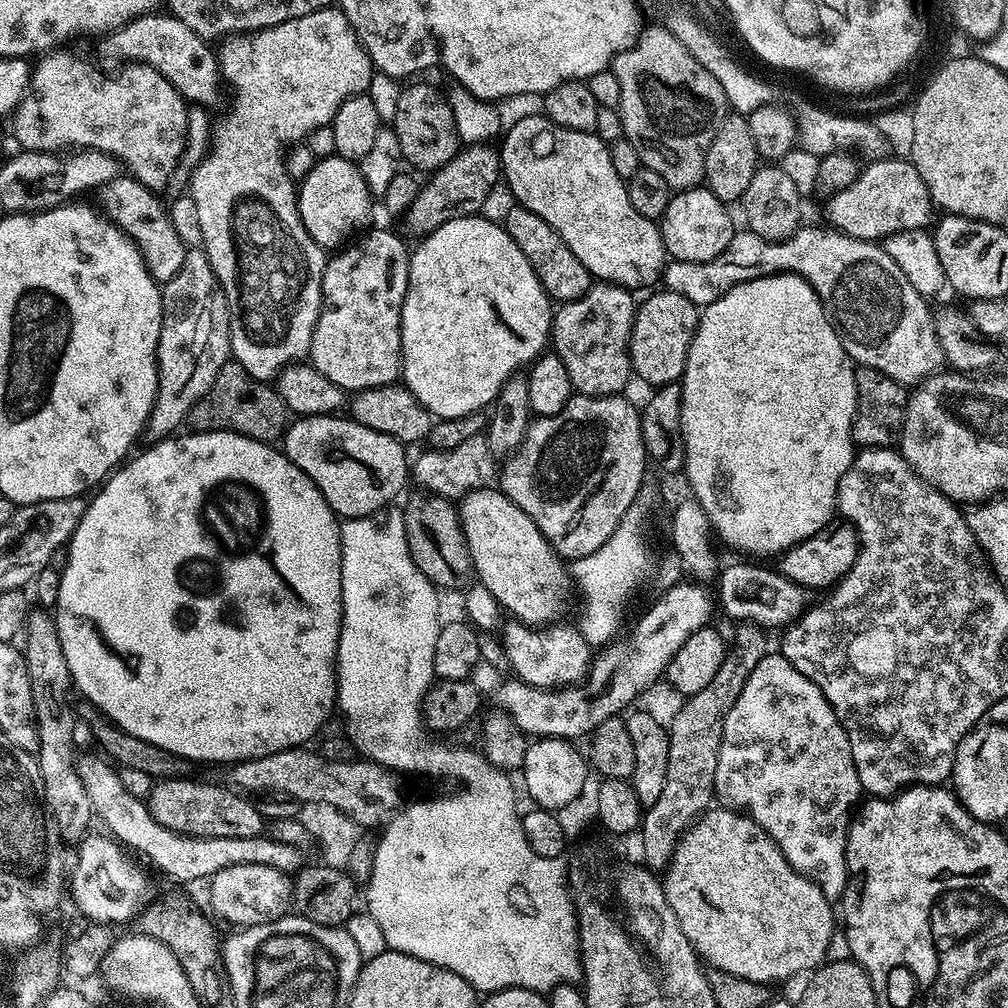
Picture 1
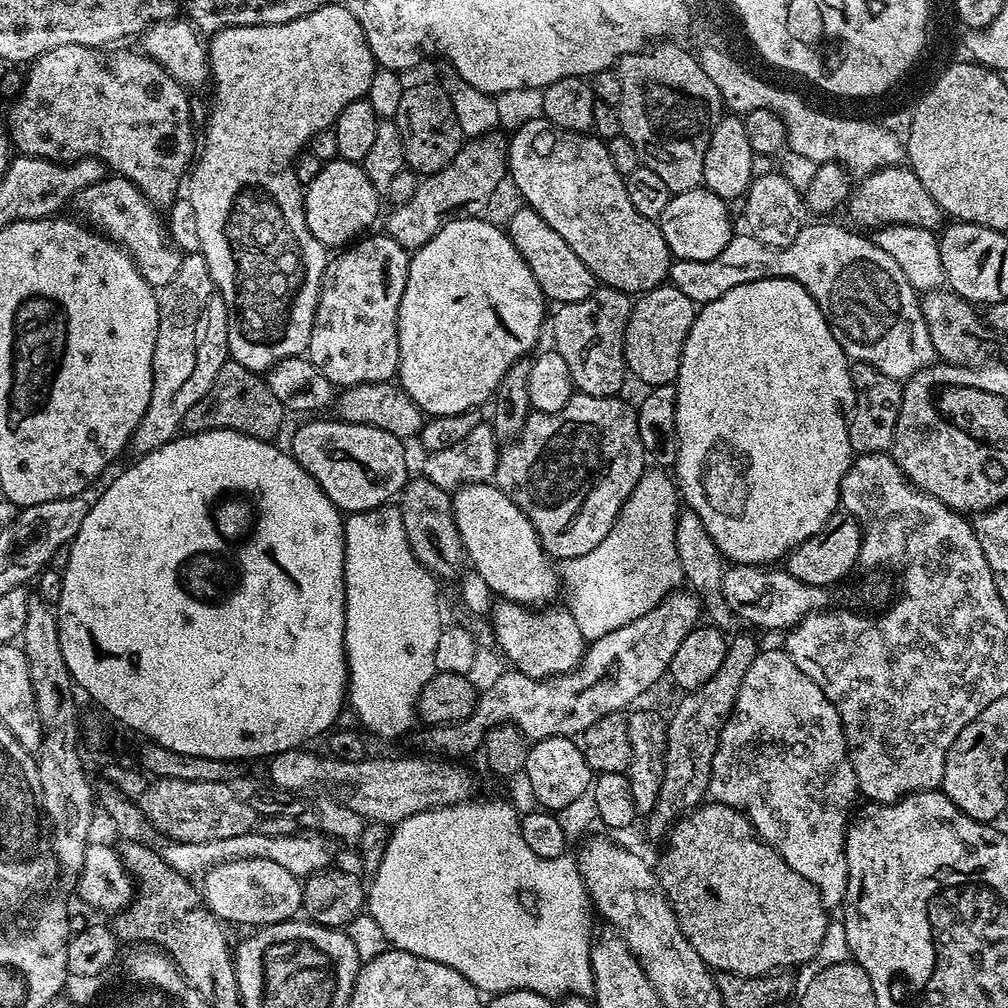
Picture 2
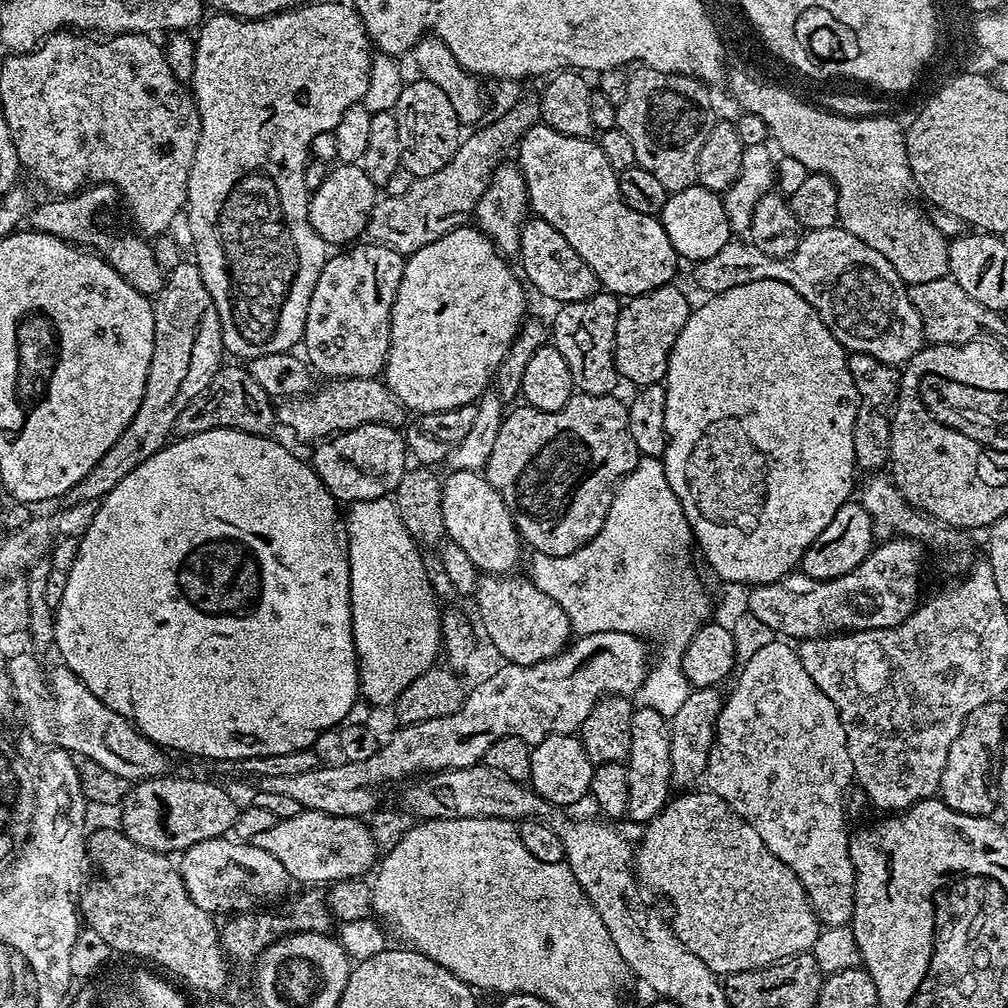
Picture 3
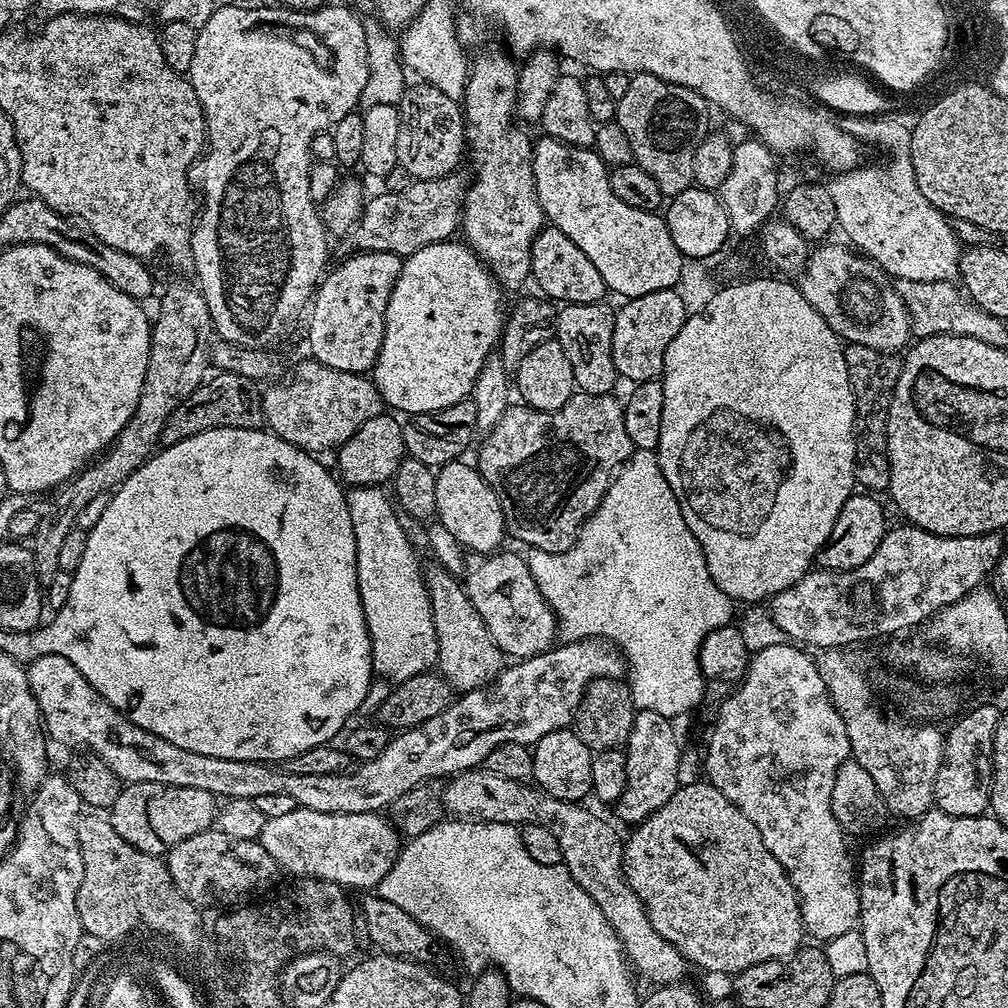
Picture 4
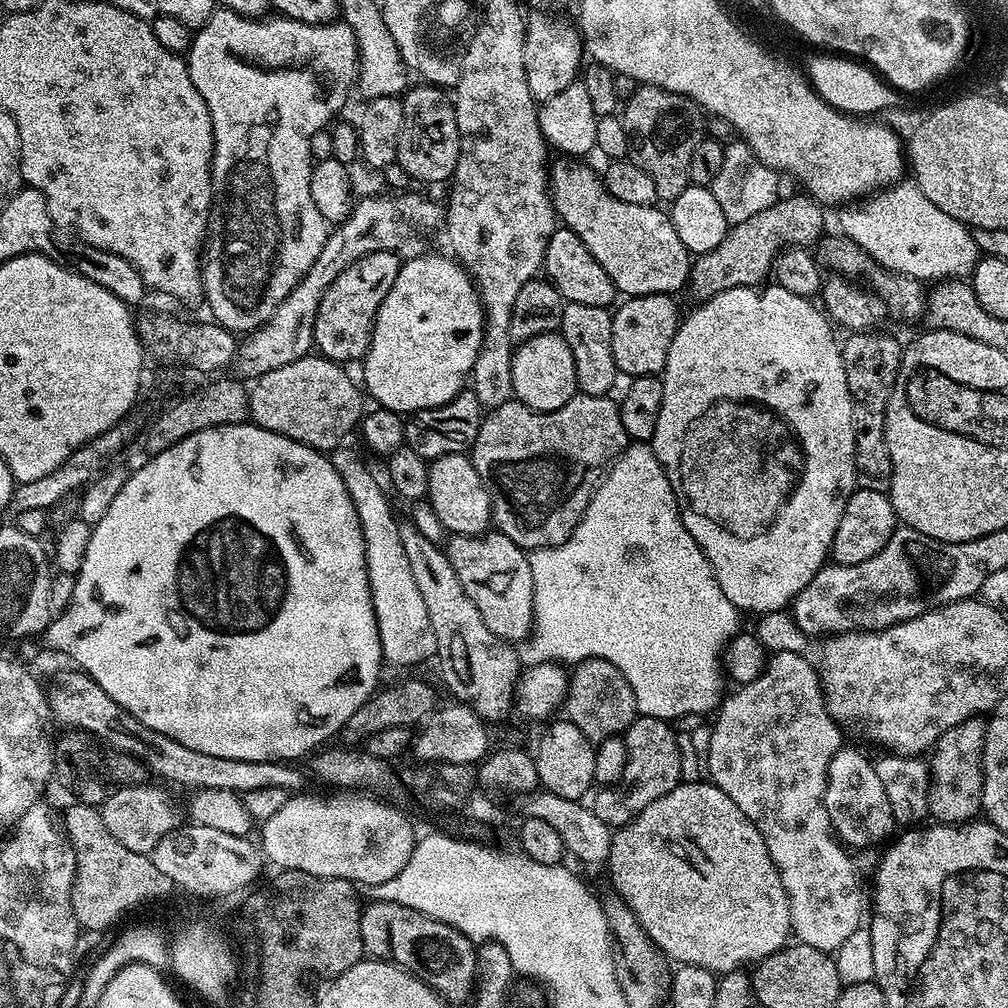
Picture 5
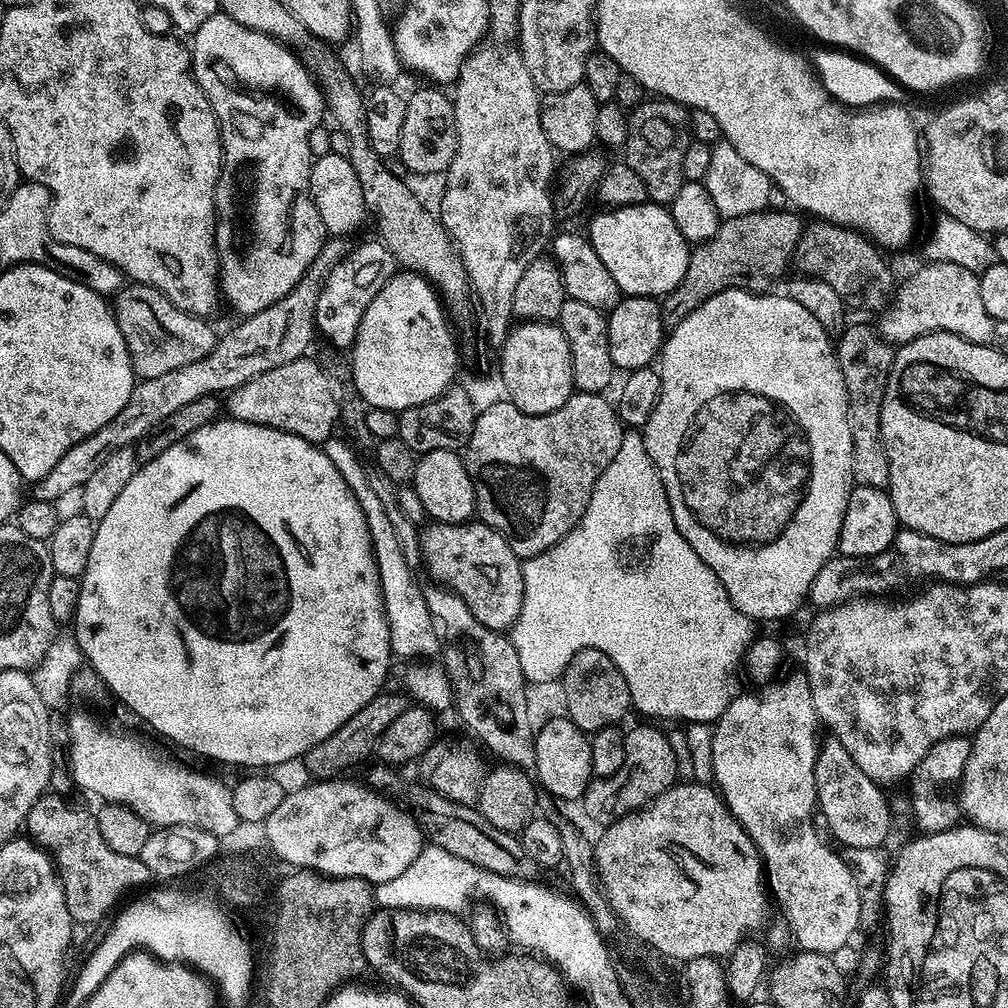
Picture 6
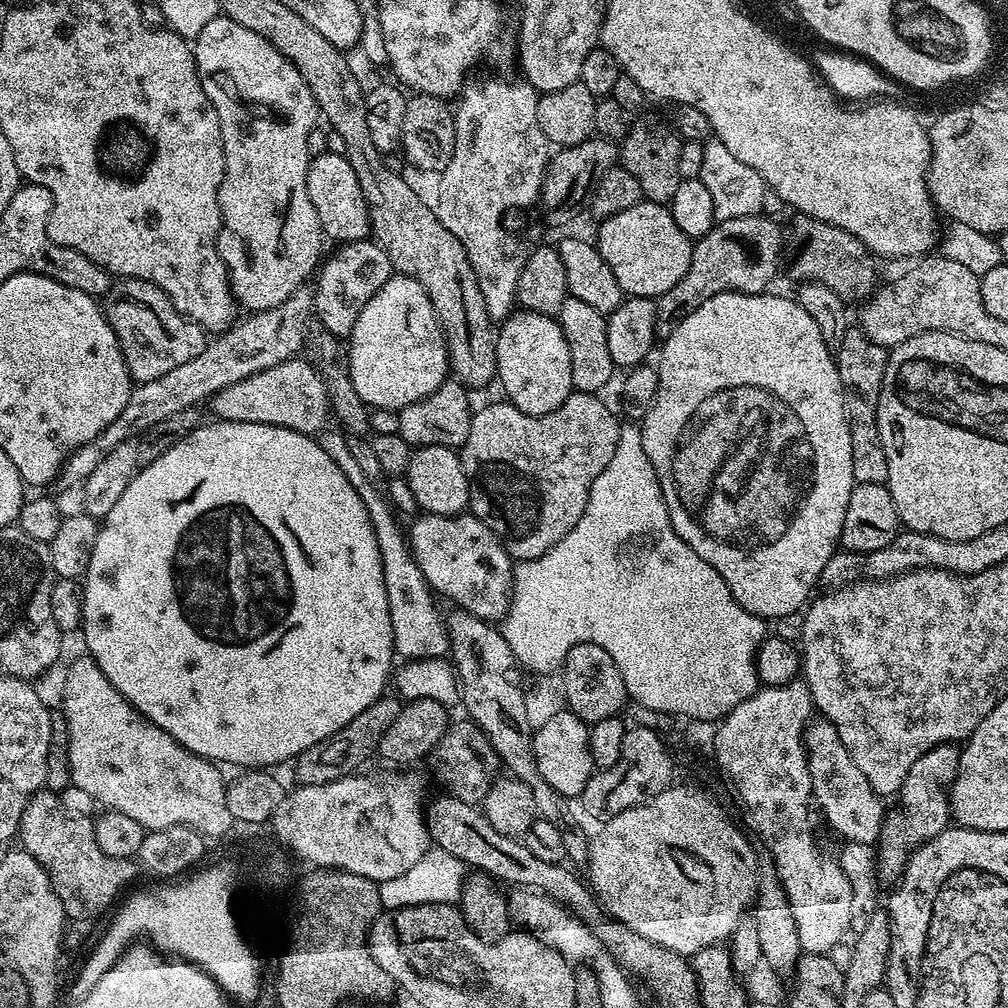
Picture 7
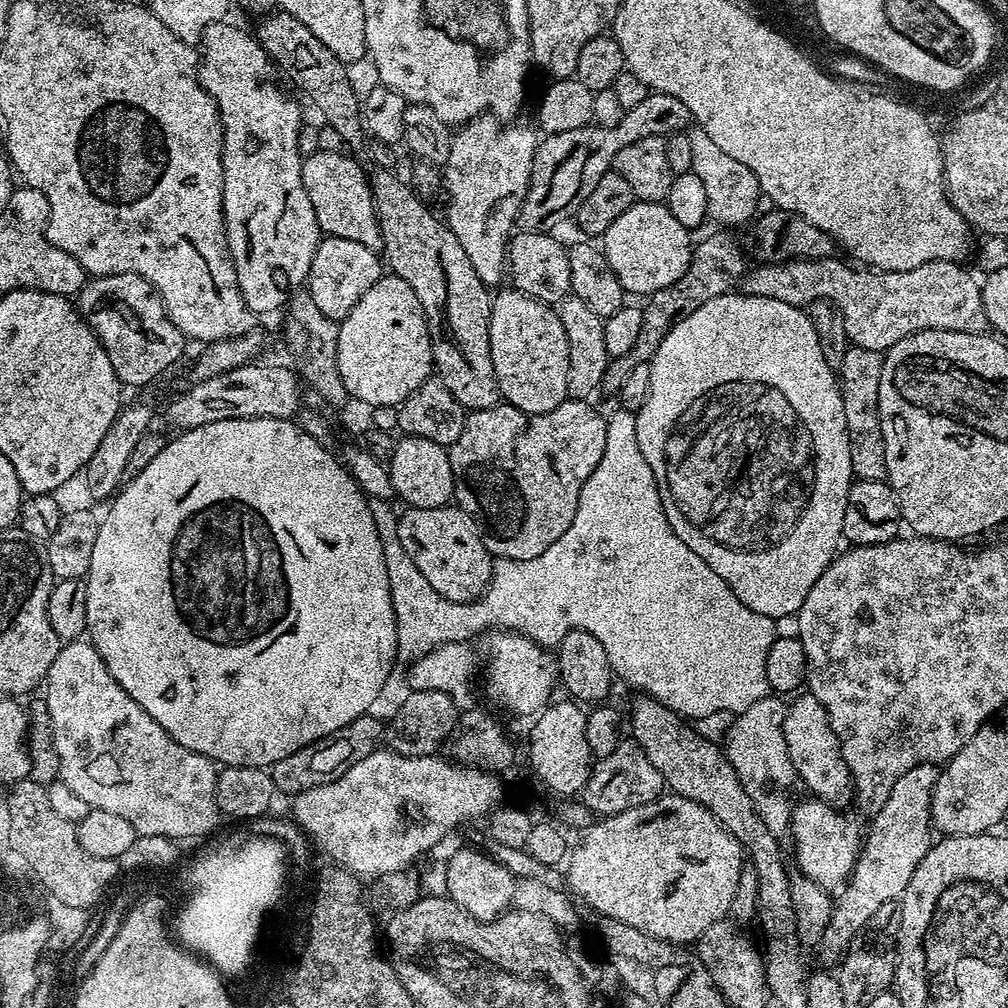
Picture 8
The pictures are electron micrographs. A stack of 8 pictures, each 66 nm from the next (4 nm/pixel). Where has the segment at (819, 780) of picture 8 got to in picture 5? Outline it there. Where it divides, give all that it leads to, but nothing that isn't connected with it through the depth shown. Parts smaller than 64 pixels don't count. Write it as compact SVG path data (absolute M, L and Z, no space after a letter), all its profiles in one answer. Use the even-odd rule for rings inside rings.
M841 750L836 752L834 758L830 760L828 788L824 795L824 805L837 839L847 847L856 848L855 850L866 850L875 847L874 844L884 839L884 841L887 841L891 837L890 832L893 829L895 831L896 823L893 818L893 810L890 809L890 802L887 801L882 782L878 779L876 767L871 761L868 760L867 762L865 756L860 752Z

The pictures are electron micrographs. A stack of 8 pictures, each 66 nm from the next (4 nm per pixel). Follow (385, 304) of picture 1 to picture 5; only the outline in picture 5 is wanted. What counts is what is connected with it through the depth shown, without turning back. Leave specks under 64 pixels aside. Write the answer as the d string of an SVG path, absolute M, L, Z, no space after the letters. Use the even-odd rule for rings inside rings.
M396 252L366 254L366 258L358 258L358 262L334 278L318 306L314 322L312 342L319 355L341 366L348 366L351 360L363 361L370 346L378 306L382 306L382 298L390 294L390 286L394 286L394 278L398 278L402 263L401 257L398 257Z

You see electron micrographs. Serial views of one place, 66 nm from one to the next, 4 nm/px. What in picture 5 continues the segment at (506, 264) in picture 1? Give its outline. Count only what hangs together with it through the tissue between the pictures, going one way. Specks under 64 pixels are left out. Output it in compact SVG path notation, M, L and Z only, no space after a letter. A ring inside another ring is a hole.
M445 256L405 259L398 270L398 278L394 278L394 286L390 286L390 294L386 294L382 306L378 306L370 346L362 361L362 384L367 395L371 399L373 396L381 408L411 414L423 408L442 406L462 391L472 375L474 358L478 358L484 337L484 307L480 305L480 293L467 268Z

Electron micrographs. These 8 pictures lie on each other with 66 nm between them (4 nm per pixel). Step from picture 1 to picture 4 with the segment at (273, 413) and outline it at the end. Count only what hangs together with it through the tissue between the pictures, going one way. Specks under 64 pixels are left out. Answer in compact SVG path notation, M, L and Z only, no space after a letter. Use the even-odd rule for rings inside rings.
M233 372L215 373L216 377L205 379L199 388L194 390L194 394L190 394L188 400L183 400L175 410L170 414L170 418L166 418L166 426L160 434L160 444L167 446L169 444L177 444L186 438L194 438L194 434L202 434L206 430L214 430L215 428L258 428L265 427L264 411L262 410L262 392L258 387L257 381L239 376Z

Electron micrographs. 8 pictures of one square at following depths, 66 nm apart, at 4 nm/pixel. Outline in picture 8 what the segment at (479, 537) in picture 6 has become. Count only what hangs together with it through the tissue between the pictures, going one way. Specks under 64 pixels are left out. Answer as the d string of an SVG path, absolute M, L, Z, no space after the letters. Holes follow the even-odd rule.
M458 506L442 508L405 507L396 525L402 550L410 554L414 566L422 570L422 578L450 602L471 604L479 601L492 581L494 557L488 551L480 523Z

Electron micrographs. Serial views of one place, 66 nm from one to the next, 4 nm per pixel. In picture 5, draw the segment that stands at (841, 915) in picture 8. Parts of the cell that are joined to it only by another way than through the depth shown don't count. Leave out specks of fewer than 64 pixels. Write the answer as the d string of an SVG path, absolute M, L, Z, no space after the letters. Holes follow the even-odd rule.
M971 716L958 726L950 726L936 740L928 766L928 814L942 824L967 824L981 815L982 746L986 738L984 716Z

